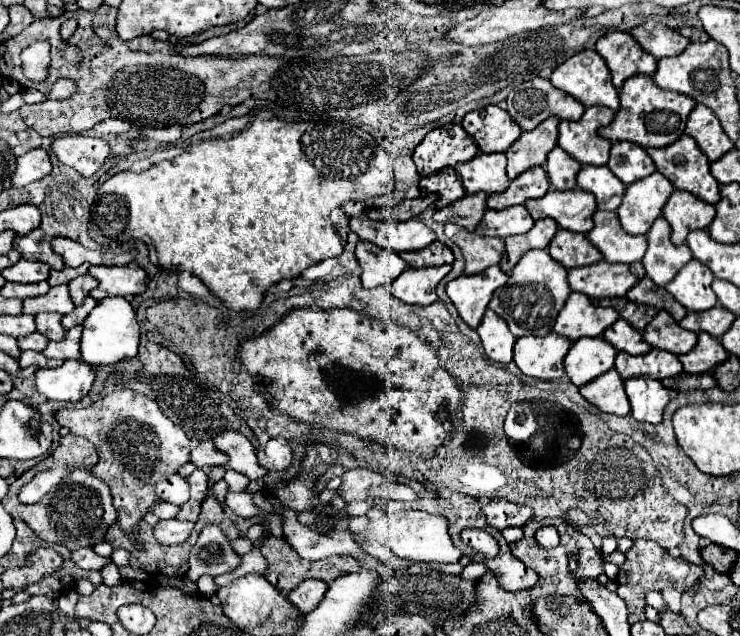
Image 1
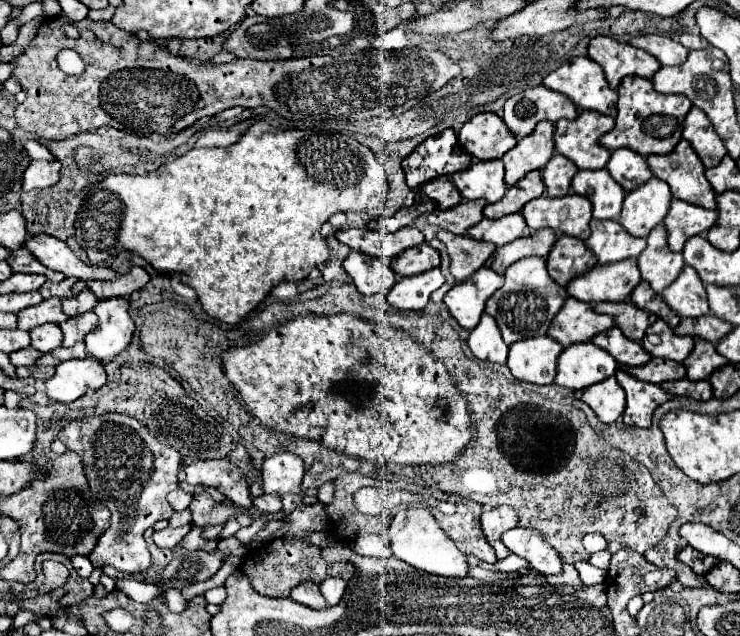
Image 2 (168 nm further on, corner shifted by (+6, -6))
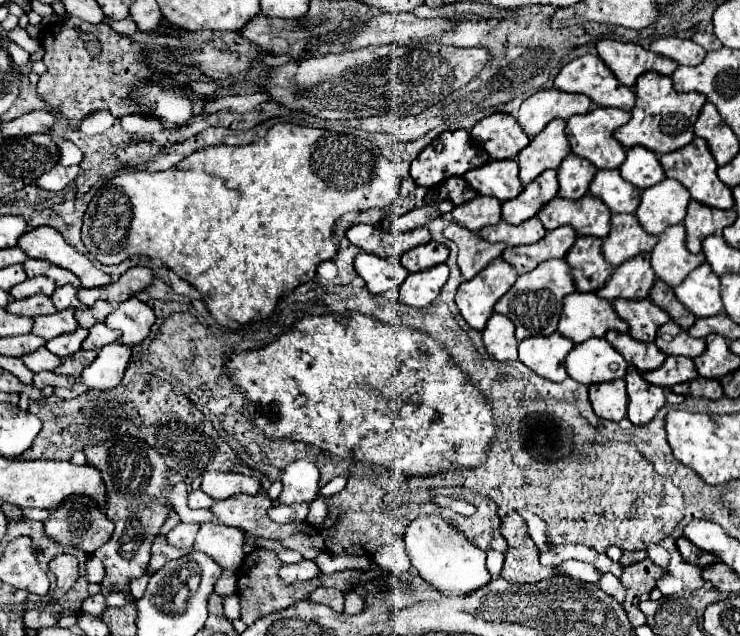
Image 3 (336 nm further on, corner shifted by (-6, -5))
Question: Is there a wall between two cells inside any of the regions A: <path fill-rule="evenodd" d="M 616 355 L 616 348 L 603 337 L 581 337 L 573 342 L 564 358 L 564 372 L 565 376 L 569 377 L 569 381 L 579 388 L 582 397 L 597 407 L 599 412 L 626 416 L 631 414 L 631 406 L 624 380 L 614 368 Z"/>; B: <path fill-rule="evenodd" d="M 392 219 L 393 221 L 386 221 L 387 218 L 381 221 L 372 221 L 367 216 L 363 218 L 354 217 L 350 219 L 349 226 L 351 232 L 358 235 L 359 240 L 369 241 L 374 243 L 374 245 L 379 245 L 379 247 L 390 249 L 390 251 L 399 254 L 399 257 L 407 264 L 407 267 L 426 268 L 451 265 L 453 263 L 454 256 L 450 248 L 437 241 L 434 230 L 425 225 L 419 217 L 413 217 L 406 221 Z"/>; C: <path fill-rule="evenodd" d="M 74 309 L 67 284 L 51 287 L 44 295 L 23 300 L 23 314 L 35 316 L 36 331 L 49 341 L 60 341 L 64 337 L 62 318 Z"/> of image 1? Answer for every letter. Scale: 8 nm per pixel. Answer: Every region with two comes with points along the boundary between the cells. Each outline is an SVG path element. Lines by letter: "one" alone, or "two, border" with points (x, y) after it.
A: two, border (613, 368), (595, 377), (578, 387)
B: two, border (436, 240), (432, 240), (422, 248), (405, 250), (399, 254)
C: two, border (35, 316), (40, 312), (57, 312), (62, 316)

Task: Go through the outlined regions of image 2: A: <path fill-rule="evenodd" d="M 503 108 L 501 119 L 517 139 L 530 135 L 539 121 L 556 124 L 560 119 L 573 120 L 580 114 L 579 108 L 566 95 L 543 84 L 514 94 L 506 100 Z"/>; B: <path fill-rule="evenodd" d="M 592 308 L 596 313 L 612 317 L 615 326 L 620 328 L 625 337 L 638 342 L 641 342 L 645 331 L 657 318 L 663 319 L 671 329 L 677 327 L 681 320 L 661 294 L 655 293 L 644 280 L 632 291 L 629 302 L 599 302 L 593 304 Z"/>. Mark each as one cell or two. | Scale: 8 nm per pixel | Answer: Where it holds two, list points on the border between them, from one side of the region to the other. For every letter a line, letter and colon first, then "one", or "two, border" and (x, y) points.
A: one
B: two, border (629, 302), (643, 309), (657, 317)

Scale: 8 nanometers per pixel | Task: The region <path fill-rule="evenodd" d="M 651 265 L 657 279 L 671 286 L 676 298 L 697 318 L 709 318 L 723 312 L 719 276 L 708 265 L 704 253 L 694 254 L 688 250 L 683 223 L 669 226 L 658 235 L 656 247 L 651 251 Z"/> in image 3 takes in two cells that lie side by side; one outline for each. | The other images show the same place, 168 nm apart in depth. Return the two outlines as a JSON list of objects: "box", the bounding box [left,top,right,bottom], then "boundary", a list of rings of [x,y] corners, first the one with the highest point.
[{"box":[651,223,707,289],"boundary":[[[683,223],[669,226],[659,234],[656,247],[651,251],[651,265],[657,279],[666,282],[672,289],[680,286],[688,274],[703,262],[707,262],[704,253],[694,254],[686,247],[686,229]]]},{"box":[673,262,723,318],"boundary":[[[708,262],[692,270],[673,292],[697,318],[709,318],[723,312],[719,276],[714,274]]]}]

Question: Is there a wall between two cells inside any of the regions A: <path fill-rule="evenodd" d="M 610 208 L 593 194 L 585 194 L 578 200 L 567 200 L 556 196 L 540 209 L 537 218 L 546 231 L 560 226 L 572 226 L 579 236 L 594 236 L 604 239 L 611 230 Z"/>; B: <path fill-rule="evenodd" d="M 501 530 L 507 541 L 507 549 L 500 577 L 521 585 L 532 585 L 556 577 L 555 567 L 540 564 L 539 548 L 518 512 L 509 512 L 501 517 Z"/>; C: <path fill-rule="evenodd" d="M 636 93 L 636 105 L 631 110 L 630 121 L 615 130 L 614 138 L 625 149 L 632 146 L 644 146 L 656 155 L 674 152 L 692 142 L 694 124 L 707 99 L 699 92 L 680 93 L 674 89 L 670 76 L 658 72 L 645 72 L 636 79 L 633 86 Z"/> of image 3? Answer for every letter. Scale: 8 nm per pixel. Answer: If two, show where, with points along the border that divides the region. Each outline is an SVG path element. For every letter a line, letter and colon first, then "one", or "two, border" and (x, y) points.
A: one
B: one
C: one

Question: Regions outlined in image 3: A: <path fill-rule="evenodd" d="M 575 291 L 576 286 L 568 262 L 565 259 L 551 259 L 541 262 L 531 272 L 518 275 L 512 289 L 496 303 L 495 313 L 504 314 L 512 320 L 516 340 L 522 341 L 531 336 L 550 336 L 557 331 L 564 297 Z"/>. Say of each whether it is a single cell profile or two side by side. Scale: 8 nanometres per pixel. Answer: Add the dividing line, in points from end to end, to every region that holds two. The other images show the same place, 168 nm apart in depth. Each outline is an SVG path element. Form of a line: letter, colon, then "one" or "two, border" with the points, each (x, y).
A: one

